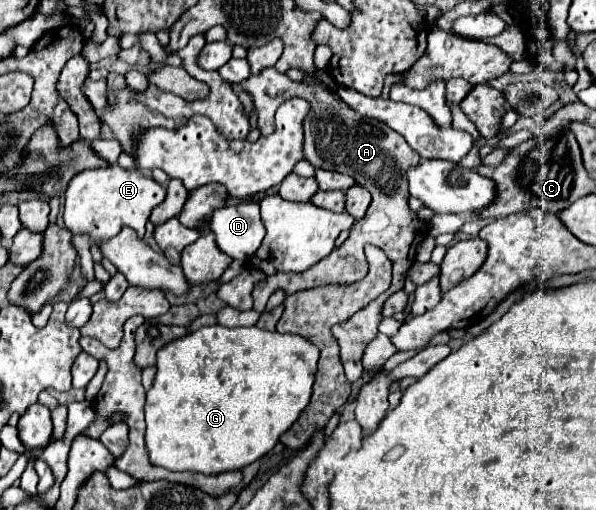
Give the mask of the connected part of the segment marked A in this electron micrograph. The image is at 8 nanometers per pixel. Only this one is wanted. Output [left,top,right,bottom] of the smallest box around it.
[232,67,428,361]

